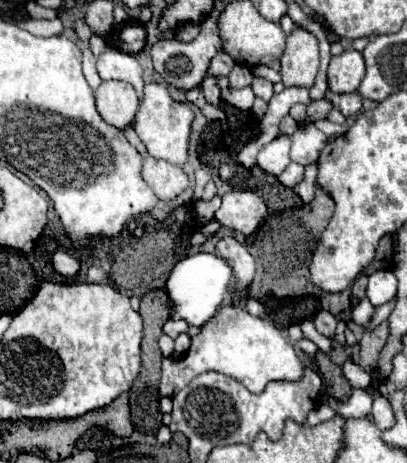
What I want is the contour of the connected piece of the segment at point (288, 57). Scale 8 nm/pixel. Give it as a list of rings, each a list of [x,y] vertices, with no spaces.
[[[296,28],[288,36],[288,44],[282,54],[282,68],[280,68],[282,84],[286,88],[288,86],[312,88],[318,64],[320,64],[318,40],[310,32]]]

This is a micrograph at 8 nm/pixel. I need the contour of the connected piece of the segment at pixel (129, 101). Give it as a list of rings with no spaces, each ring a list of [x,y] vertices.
[[[110,80],[110,82],[102,82],[96,92],[96,108],[100,112],[100,116],[116,126],[116,128],[126,128],[138,110],[138,96],[136,90],[120,80]]]

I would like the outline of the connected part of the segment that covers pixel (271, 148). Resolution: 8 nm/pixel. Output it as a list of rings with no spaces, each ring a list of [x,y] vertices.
[[[282,134],[258,152],[258,166],[274,176],[280,176],[282,170],[290,164],[290,136]]]

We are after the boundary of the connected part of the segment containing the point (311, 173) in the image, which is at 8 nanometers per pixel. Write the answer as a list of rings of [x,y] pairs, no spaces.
[[[312,162],[312,164],[306,166],[306,172],[304,172],[302,182],[296,186],[296,192],[298,192],[298,196],[302,198],[304,204],[308,204],[314,198],[314,192],[316,192],[316,176],[318,176],[318,164]]]

